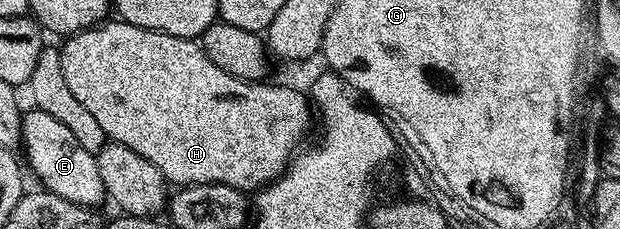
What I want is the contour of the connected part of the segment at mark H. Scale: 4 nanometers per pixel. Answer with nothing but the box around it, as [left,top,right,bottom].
[60,19,312,191]

